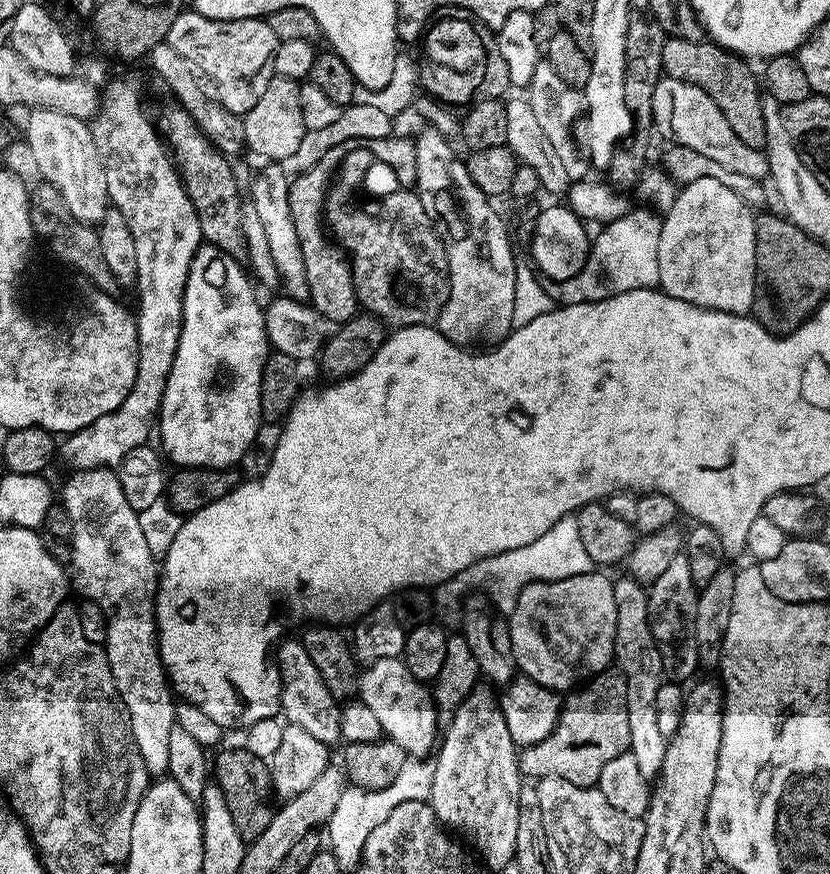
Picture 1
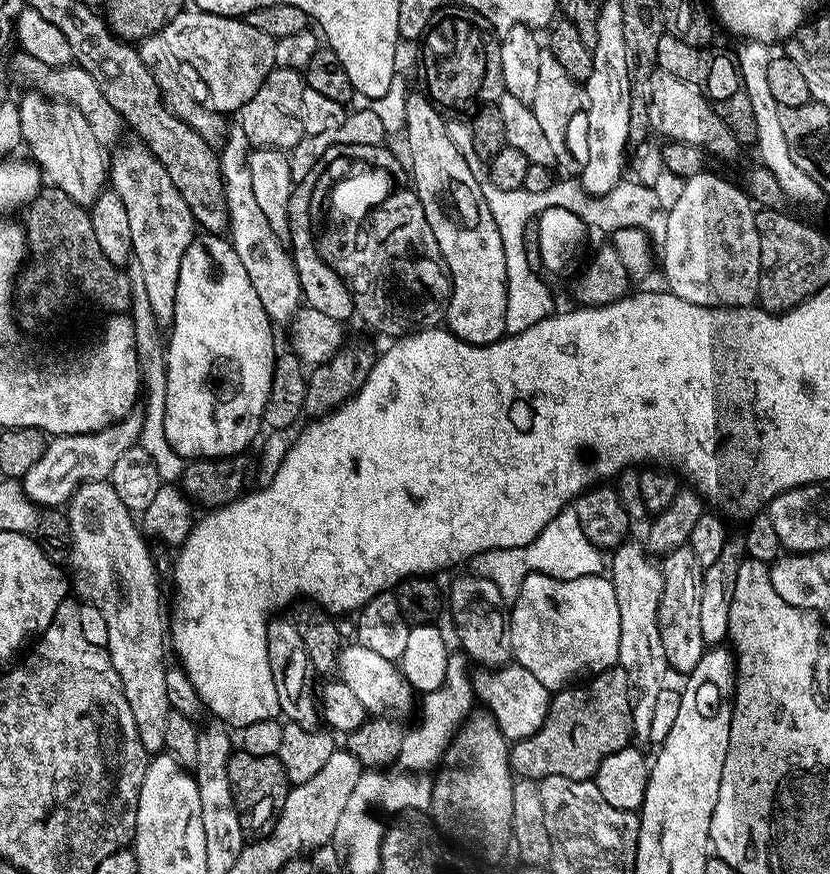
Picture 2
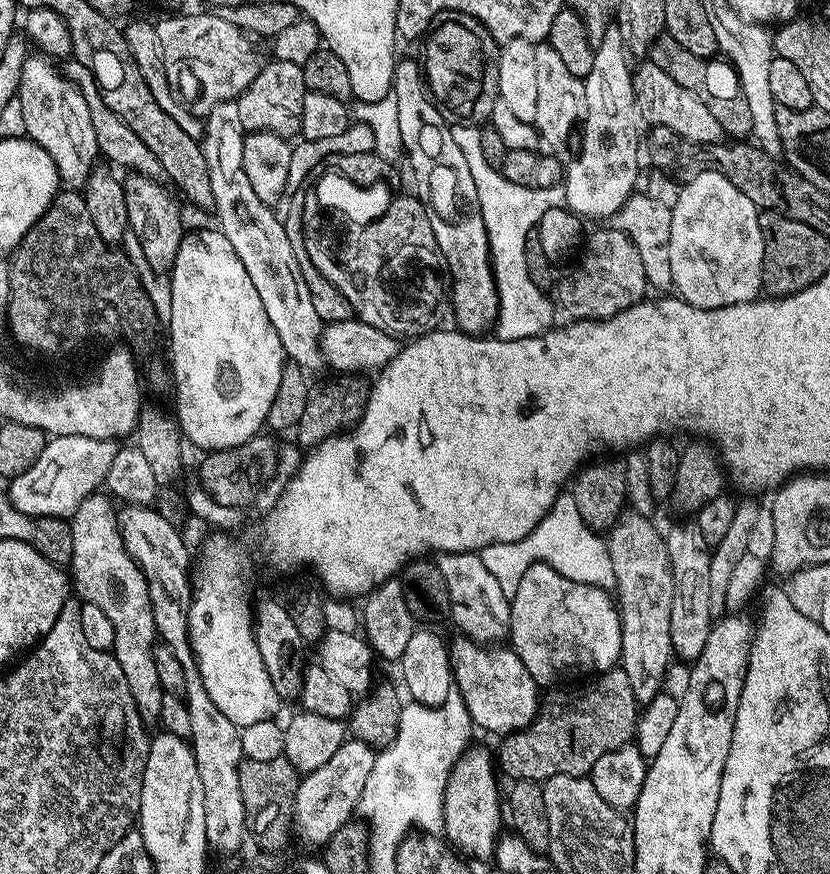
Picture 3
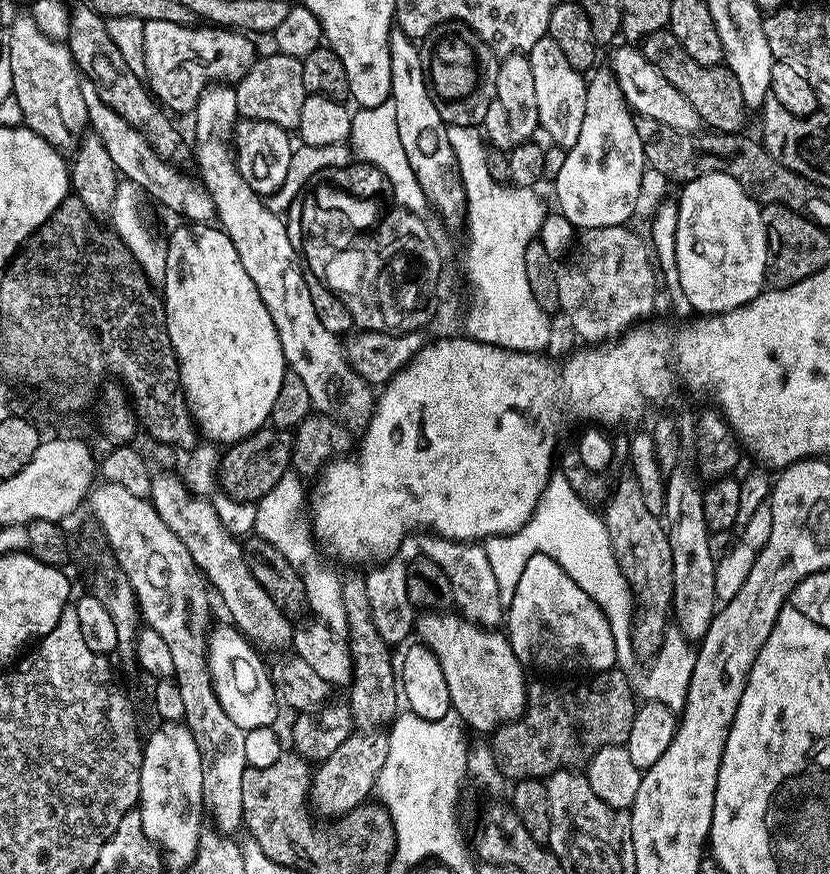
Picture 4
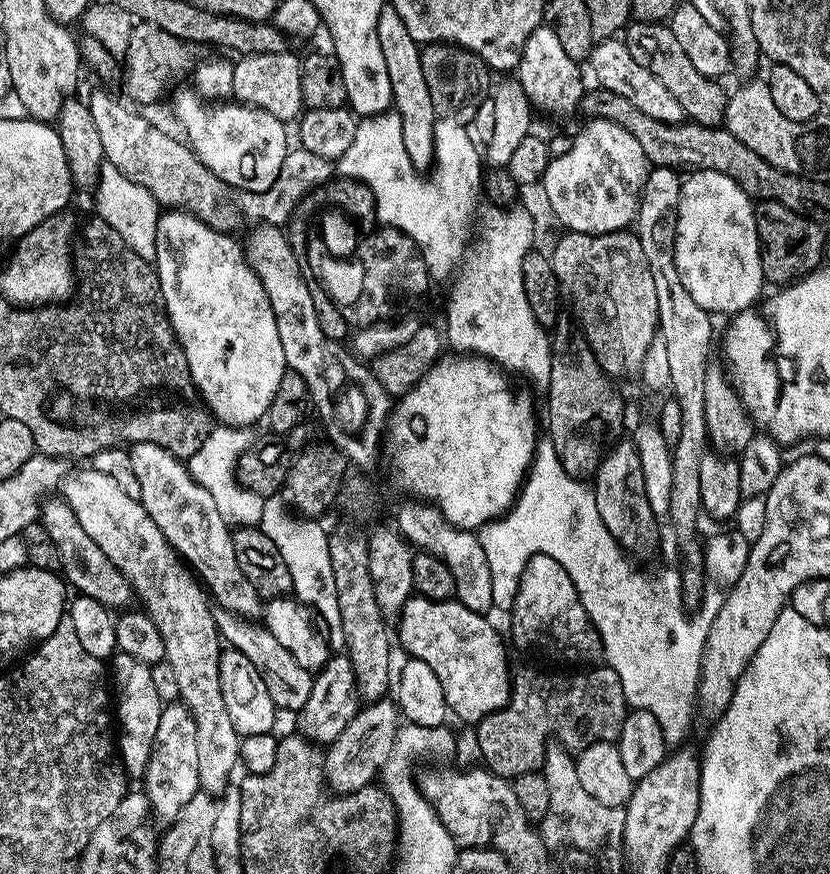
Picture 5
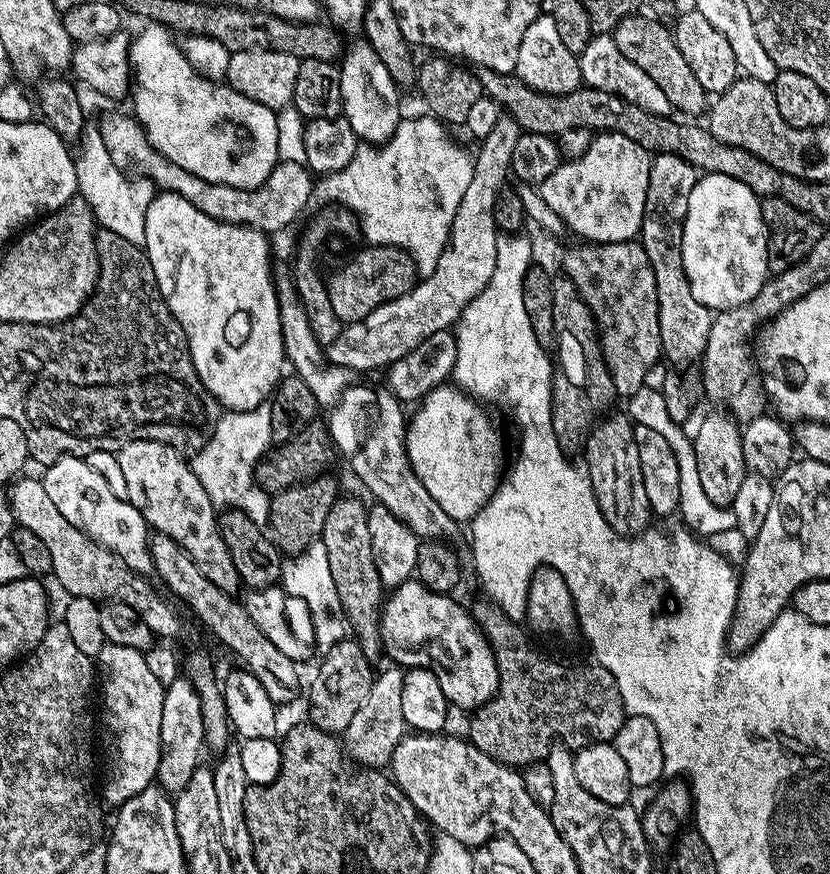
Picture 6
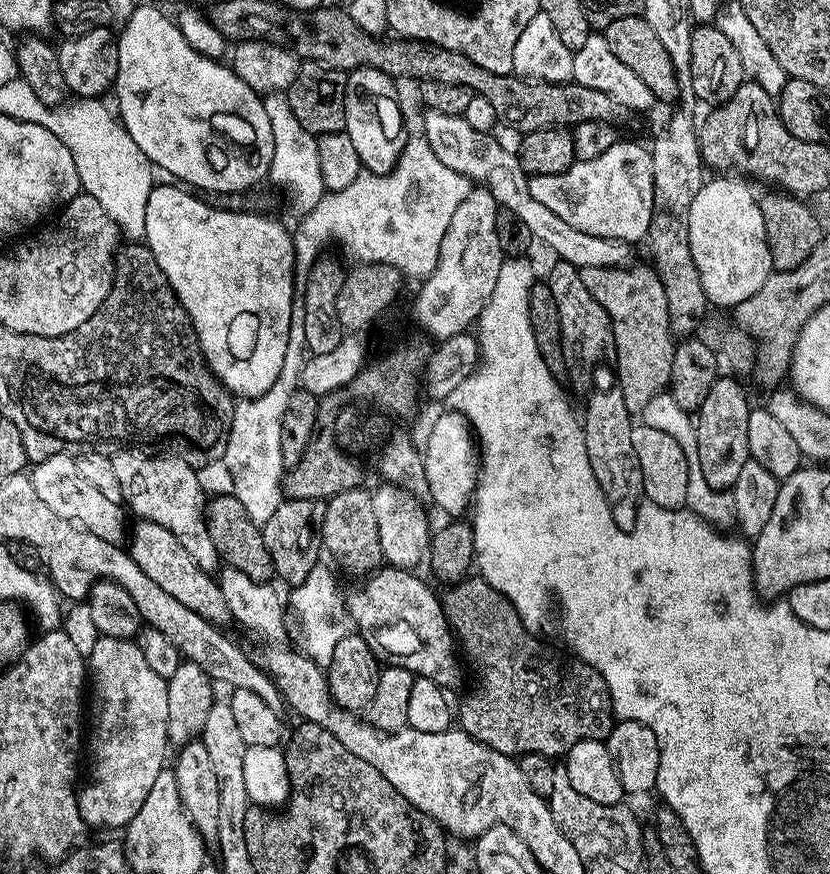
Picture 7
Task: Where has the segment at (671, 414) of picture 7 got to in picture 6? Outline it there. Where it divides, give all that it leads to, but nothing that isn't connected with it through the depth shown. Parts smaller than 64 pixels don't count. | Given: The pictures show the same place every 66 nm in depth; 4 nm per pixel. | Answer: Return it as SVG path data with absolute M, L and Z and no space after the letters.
M652 386L639 388L635 394L627 399L627 415L629 415L634 424L647 426L666 438L672 452L678 462L680 476L680 496L678 514L681 515L685 524L683 524L693 535L701 538L711 538L719 531L734 529L737 526L737 519L731 508L715 506L706 493L703 492L702 484L699 481L698 462L694 455L692 439L684 434L685 429L672 418L666 407L666 400L663 391L652 389Z

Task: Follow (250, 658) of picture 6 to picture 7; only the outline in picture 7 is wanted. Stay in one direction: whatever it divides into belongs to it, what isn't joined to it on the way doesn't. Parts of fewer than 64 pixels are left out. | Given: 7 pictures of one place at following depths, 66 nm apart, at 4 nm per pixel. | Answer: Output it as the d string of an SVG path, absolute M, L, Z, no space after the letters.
M140 520L137 525L133 532L131 529L126 548L131 552L138 567L153 582L158 582L158 586L162 586L162 590L166 590L166 594L178 598L178 602L182 602L182 606L190 606L190 610L194 610L194 614L206 618L211 624L217 626L229 623L230 615L219 583L209 573L204 572L202 566L198 566L198 562L194 562L194 558L190 558L190 554L186 554L182 542L178 542L178 538L174 538L174 534L170 534L170 530L166 530L166 526L158 526L158 522Z

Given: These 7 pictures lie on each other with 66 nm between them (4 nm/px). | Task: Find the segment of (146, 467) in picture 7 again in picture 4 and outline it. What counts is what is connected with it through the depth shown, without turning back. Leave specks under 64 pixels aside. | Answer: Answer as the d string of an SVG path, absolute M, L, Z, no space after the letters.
M156 472L153 475L147 498L158 512L158 516L166 522L166 526L190 550L190 555L204 580L216 596L220 595L220 600L232 619L229 621L240 629L240 634L261 649L287 649L292 643L294 627L292 622L288 622L289 613L278 607L274 598L270 598L268 591L258 582L253 565L249 564L248 557L244 554L241 541L229 533L219 521L211 501L196 497L187 489L183 479L172 472Z

